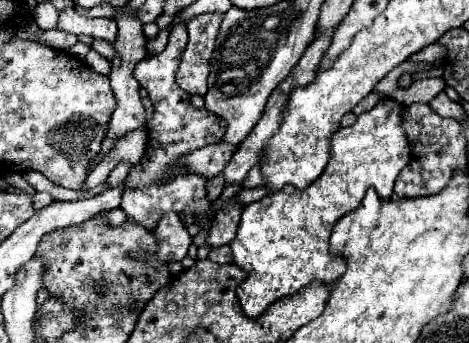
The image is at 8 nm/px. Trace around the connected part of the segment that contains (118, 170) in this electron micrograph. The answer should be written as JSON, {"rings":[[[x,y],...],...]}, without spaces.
{"rings":[[[120,162],[120,164],[110,172],[110,176],[108,176],[108,184],[110,184],[110,186],[122,184],[122,182],[126,180],[126,176],[128,176],[130,168],[132,168],[132,164],[130,164],[130,162]]]}

